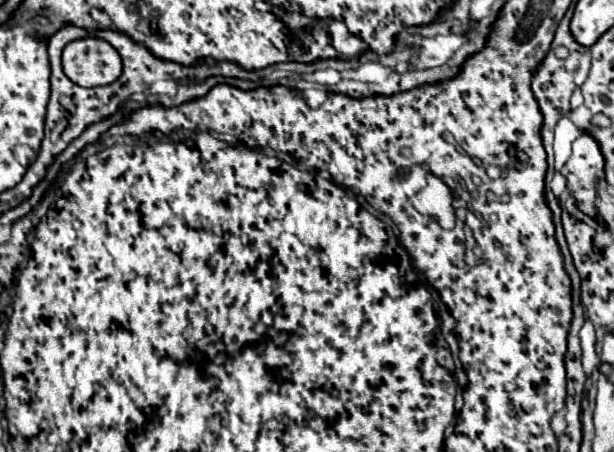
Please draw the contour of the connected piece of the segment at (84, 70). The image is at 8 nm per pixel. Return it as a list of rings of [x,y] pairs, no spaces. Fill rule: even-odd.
[[[100,38],[70,42],[62,54],[62,66],[74,84],[86,88],[106,86],[122,76],[120,54]]]

